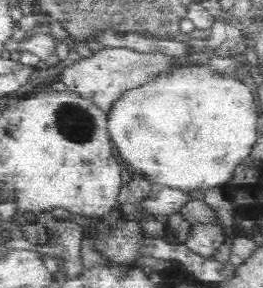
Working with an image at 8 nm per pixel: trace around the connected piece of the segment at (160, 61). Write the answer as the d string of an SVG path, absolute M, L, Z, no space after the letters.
M127 48L98 49L89 59L75 62L62 71L62 82L67 85L68 91L95 103L95 105L108 112L121 96L134 87L141 87L153 77L171 68L173 58L161 54L143 54Z

